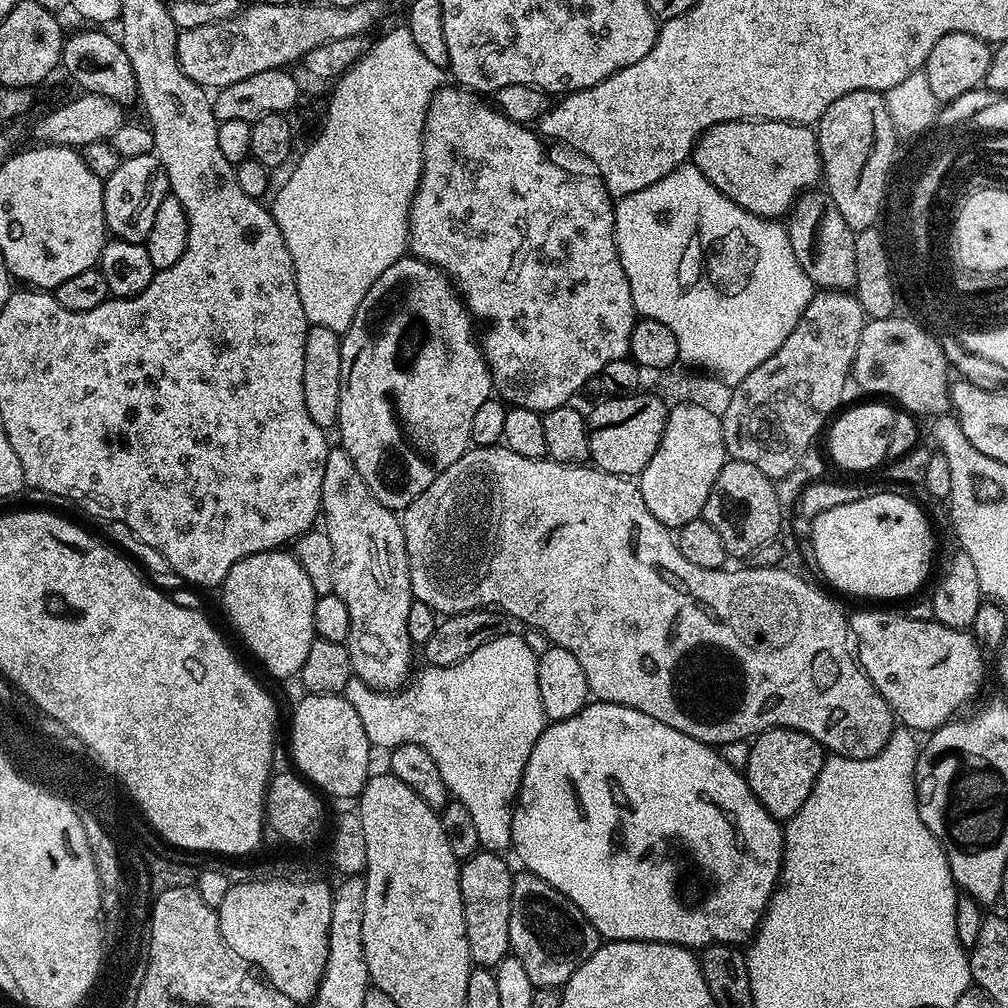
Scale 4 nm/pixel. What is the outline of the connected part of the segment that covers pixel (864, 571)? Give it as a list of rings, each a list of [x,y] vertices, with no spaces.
[[[875,492],[811,517],[812,552],[821,574],[838,591],[896,600],[923,586],[932,568],[932,528],[914,501],[896,492]]]

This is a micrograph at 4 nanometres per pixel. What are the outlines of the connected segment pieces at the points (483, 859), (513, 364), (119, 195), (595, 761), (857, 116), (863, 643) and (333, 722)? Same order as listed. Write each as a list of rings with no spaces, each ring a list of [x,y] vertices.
[[[478,851],[463,861],[460,865],[460,889],[464,903],[464,917],[466,918],[466,938],[473,965],[481,968],[495,969],[509,955],[510,949],[510,910],[512,909],[512,878],[513,869],[508,869],[503,855],[495,852]]]
[[[442,86],[432,96],[428,117],[424,123],[422,142],[422,170],[416,192],[412,195],[412,207],[408,210],[408,247],[411,255],[428,264],[441,268],[453,281],[469,312],[477,321],[485,324],[482,347],[488,367],[492,369],[492,382],[501,401],[517,408],[546,413],[565,407],[575,392],[584,387],[586,378],[599,376],[606,362],[623,360],[628,356],[630,334],[638,319],[626,270],[620,265],[616,249],[616,214],[614,200],[604,181],[592,176],[571,176],[554,161],[548,160],[544,144],[531,131],[531,127],[506,118],[491,103],[483,104],[477,93],[459,86]]]
[[[154,154],[129,160],[121,159],[118,170],[110,174],[104,186],[104,227],[115,239],[144,244],[154,226],[154,214],[162,198],[170,194],[168,175]]]
[[[589,702],[578,714],[574,714],[565,720],[558,720],[549,723],[545,727],[544,733],[534,742],[534,750],[530,750],[530,758],[526,762],[524,777],[520,783],[520,795],[516,798],[516,807],[512,810],[512,848],[520,855],[520,860],[525,869],[533,872],[538,878],[542,878],[554,890],[558,890],[567,900],[572,901],[572,905],[579,910],[587,920],[592,921],[594,930],[605,941],[609,940],[645,940],[646,942],[662,942],[670,944],[680,944],[684,948],[693,950],[703,950],[709,944],[731,944],[733,946],[744,946],[755,936],[760,920],[768,908],[768,899],[772,897],[772,892],[780,879],[780,863],[784,861],[784,830],[781,821],[775,820],[771,814],[754,798],[750,790],[744,772],[734,770],[720,757],[719,751],[713,745],[703,744],[690,734],[682,734],[682,730],[674,730],[674,726],[666,726],[666,722],[658,722],[658,718],[650,718],[650,714],[642,714],[642,710],[634,710],[630,706],[621,704],[605,704],[603,702]]]
[[[856,92],[838,98],[821,114],[815,125],[816,141],[820,147],[820,160],[824,164],[822,173],[828,197],[831,200],[862,200],[856,196],[856,180],[870,142],[870,124],[864,124],[864,96]]]
[[[868,608],[853,616],[851,613],[850,632],[858,652],[860,647],[860,668],[880,691],[895,719],[917,733],[928,734],[947,724],[967,700],[975,698],[984,680],[985,653],[975,635],[963,628],[942,626],[934,619],[915,621],[900,612]]]
[[[315,694],[301,695],[301,700],[297,702],[296,709],[292,712],[292,744],[290,743],[290,756],[294,761],[295,767],[302,773],[304,780],[311,782],[321,793],[329,792],[332,796],[352,796],[352,798],[359,797],[360,790],[364,788],[367,782],[370,769],[368,767],[372,764],[372,755],[374,749],[370,741],[366,738],[366,730],[362,730],[362,721],[358,719],[358,714],[354,710],[354,706],[350,706],[350,702],[344,699],[343,695],[337,694],[335,696],[317,696]]]

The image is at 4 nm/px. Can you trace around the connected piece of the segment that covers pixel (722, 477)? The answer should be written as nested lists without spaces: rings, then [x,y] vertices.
[[[729,459],[718,474],[714,486],[710,490],[710,498],[706,498],[702,518],[718,530],[718,535],[726,546],[729,557],[746,558],[762,542],[770,542],[781,531],[780,506],[776,497],[777,485],[758,466],[750,466],[750,462]]]

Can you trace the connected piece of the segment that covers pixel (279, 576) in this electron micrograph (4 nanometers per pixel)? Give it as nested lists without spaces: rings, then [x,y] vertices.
[[[288,550],[259,552],[242,558],[226,574],[222,585],[224,592],[224,612],[230,623],[236,627],[244,644],[264,663],[264,668],[272,676],[295,677],[302,670],[302,662],[306,662],[306,654],[312,643],[318,639],[314,630],[314,606],[316,591],[310,586],[310,578],[306,578],[306,570],[296,561],[295,555]]]

